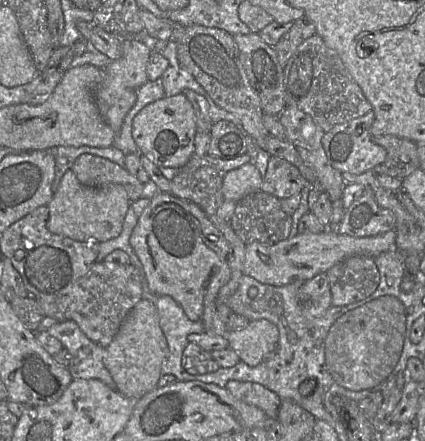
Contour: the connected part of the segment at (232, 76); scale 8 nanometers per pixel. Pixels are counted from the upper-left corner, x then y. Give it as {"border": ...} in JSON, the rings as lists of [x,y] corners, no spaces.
{"border":[[[173,25],[169,41],[177,44],[180,66],[189,72],[220,108],[234,114],[241,121],[241,128],[254,142],[268,135],[263,125],[263,111],[257,92],[252,87],[240,61],[233,35],[218,28],[202,25],[183,27]]]}

